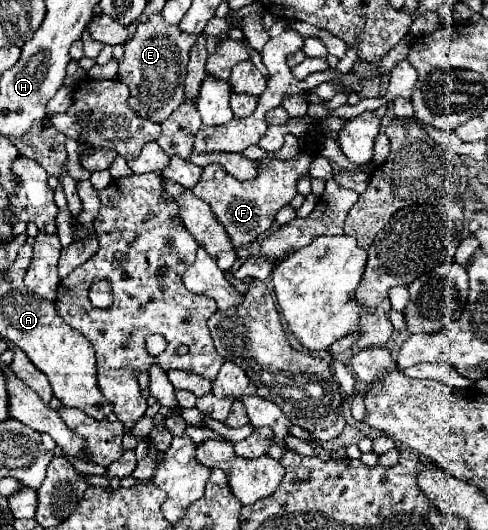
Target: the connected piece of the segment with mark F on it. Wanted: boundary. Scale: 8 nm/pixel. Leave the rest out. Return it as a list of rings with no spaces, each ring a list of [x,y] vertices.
[[[312,138],[306,140],[306,146],[300,150],[300,154],[294,160],[286,162],[268,157],[261,158],[258,160],[260,162],[258,178],[248,182],[238,182],[224,168],[218,168],[218,164],[208,164],[192,192],[194,196],[206,200],[212,206],[212,212],[224,224],[228,236],[232,238],[234,248],[238,248],[240,244],[250,244],[252,240],[260,240],[260,236],[264,236],[264,232],[274,222],[278,210],[290,204],[290,200],[296,196],[296,180],[302,174],[308,174],[308,166],[316,154],[314,146],[316,144],[312,142]]]

